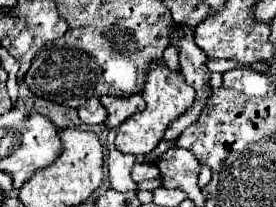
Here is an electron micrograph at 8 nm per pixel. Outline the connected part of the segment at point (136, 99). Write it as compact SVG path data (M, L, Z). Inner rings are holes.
M104 95L104 97L100 97L100 101L102 101L104 109L108 111L108 119L104 121L104 125L108 125L112 129L120 127L120 123L124 123L134 113L144 111L144 107L146 107L142 95L130 95L130 97L124 97L124 99Z

